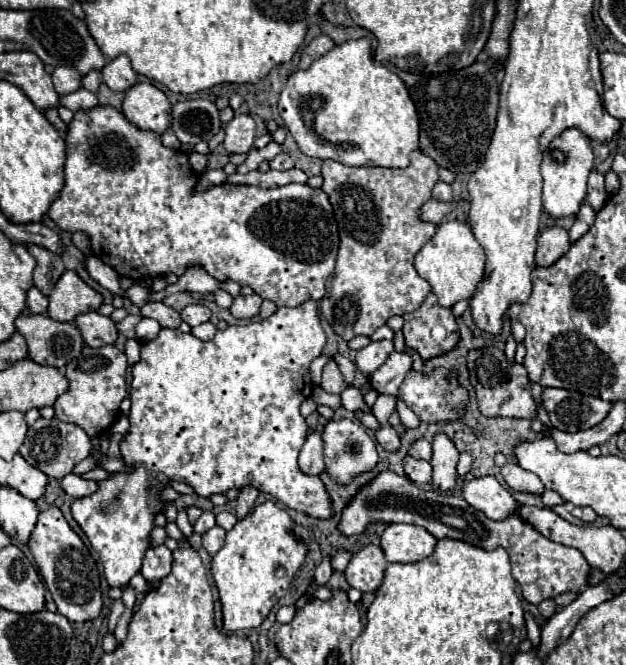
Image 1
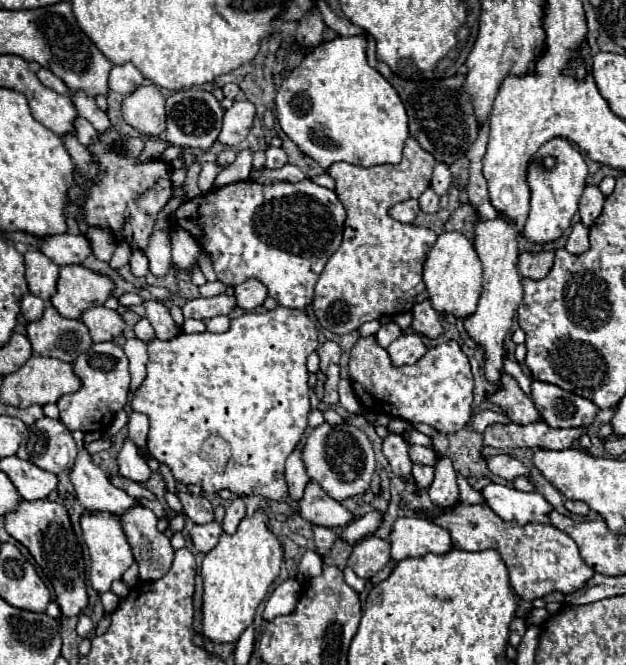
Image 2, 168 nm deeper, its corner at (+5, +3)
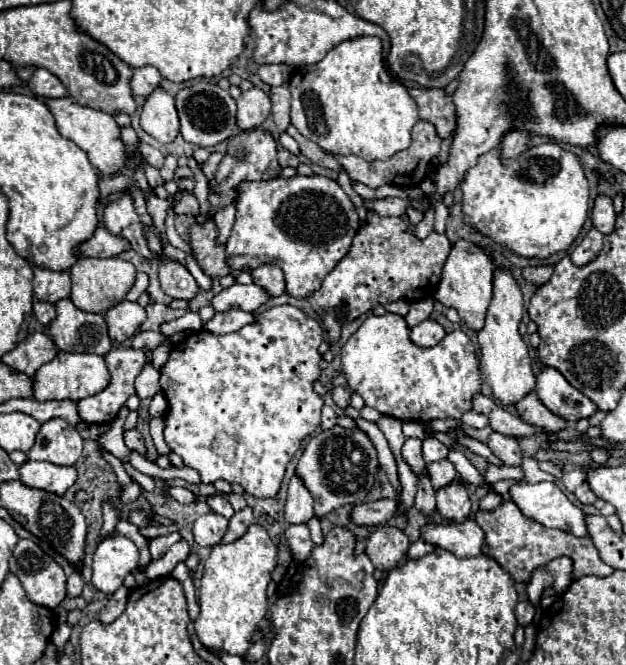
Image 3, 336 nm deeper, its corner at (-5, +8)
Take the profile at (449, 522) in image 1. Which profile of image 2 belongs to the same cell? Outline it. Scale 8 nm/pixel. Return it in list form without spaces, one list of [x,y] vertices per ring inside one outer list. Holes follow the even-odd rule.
[[[462,501],[454,503],[454,507],[440,509],[440,513],[422,511],[428,519],[434,519],[442,529],[450,531],[452,545],[464,551],[484,551],[496,549],[510,573],[510,585],[524,601],[534,601],[552,591],[560,591],[564,595],[578,591],[594,571],[582,561],[574,539],[552,525],[544,523],[528,523],[518,525],[514,521],[502,521],[488,505],[466,505]]]

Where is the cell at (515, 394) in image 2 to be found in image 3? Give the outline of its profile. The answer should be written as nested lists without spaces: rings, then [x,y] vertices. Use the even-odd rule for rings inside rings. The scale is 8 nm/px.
[[[530,392],[528,396],[524,396],[518,404],[516,404],[516,410],[520,414],[520,418],[532,426],[538,426],[542,430],[546,430],[548,434],[552,432],[560,432],[566,428],[566,420],[552,414],[540,400],[534,392]]]

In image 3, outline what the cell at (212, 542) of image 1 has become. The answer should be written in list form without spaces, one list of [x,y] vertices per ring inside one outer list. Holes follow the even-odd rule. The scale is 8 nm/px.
[[[204,514],[194,522],[194,540],[200,546],[216,546],[228,528],[228,520],[220,514]]]

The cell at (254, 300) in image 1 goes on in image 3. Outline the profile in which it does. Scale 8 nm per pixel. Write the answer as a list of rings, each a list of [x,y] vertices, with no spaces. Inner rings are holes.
[[[262,264],[252,270],[252,278],[254,278],[254,284],[262,286],[270,296],[280,296],[286,290],[284,272],[278,266]]]

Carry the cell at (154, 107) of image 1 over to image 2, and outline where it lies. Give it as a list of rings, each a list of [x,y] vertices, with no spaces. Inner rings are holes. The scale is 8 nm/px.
[[[140,85],[124,99],[122,117],[138,133],[160,137],[166,131],[164,95],[156,85]]]

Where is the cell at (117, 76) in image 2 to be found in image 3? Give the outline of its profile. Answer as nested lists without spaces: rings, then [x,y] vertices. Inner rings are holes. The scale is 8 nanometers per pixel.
[[[142,66],[142,68],[134,70],[130,86],[136,96],[148,98],[148,94],[152,94],[156,88],[160,88],[160,82],[162,82],[162,74],[154,66]]]

